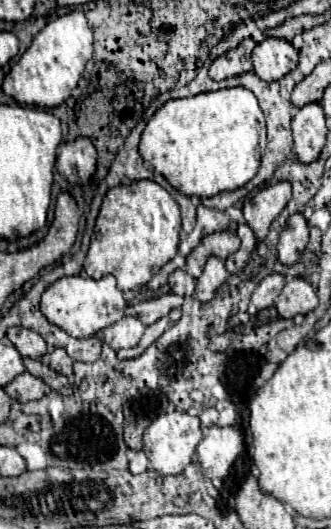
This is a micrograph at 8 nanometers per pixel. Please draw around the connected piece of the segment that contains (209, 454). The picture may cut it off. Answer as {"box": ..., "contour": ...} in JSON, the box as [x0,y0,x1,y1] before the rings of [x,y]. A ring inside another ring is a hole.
{"box":[196,426,244,480],"contour":[[[208,426],[208,432],[200,440],[196,454],[202,472],[210,480],[224,480],[234,460],[244,450],[242,432],[236,426]]]}

